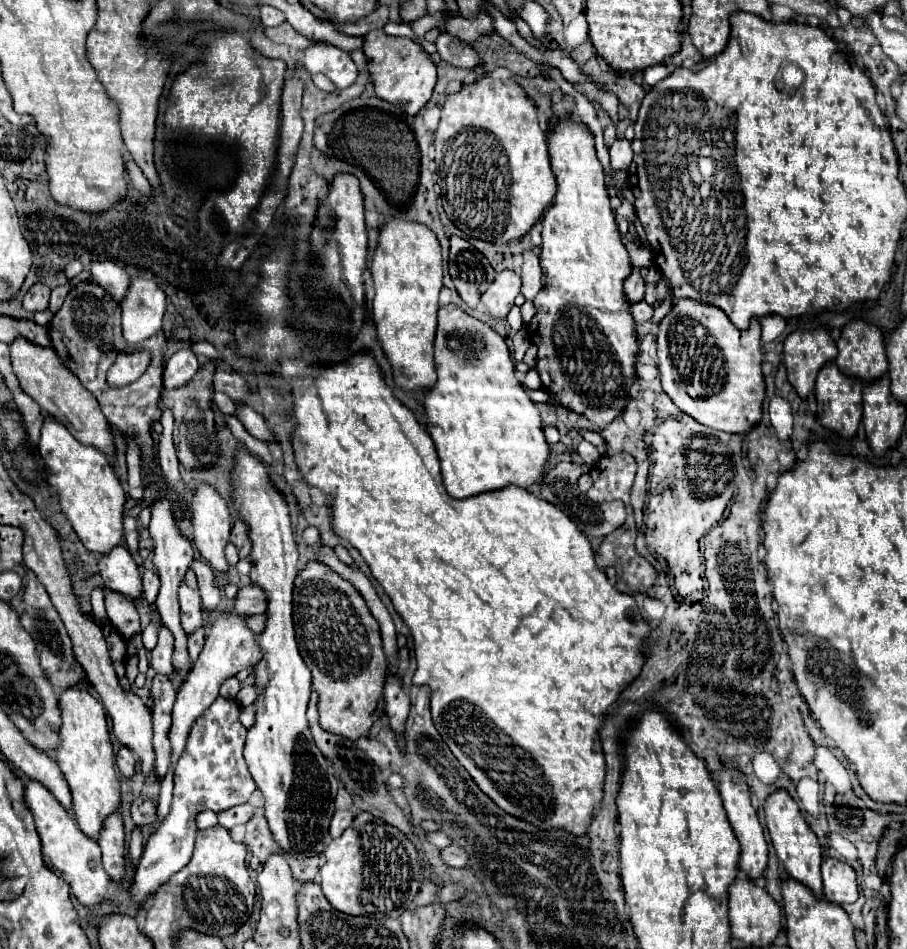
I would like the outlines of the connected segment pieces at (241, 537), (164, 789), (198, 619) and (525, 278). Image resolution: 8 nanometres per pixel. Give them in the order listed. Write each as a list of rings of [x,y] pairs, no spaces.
[[[236,520],[232,526],[232,534],[230,534],[230,542],[238,548],[240,558],[246,558],[250,554],[250,538],[246,532],[246,526],[242,524],[242,520]]]
[[[172,770],[166,774],[166,778],[160,784],[160,796],[158,796],[158,822],[166,818],[170,812],[170,802],[172,802]]]
[[[186,584],[180,586],[180,610],[182,610],[182,628],[186,634],[194,632],[194,628],[202,628],[202,602],[198,590],[188,588]]]
[[[532,250],[524,252],[524,266],[522,266],[522,290],[520,294],[526,300],[534,300],[534,296],[542,290],[542,268],[540,268],[540,260]]]

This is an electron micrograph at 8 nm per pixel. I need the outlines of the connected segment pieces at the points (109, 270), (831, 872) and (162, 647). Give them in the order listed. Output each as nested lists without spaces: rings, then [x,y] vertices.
[[[94,262],[92,264],[92,276],[98,280],[98,284],[102,288],[106,288],[106,292],[110,292],[110,296],[114,296],[114,300],[124,300],[126,292],[128,292],[128,284],[130,284],[130,276],[114,262]]]
[[[824,858],[822,880],[824,880],[824,896],[828,902],[850,904],[858,900],[856,872],[846,862],[836,858]]]
[[[162,626],[160,634],[158,634],[158,644],[150,652],[152,654],[150,666],[154,668],[154,672],[166,674],[166,676],[170,676],[174,672],[174,668],[172,668],[172,652],[174,652],[174,638],[170,636],[170,630],[166,626]]]

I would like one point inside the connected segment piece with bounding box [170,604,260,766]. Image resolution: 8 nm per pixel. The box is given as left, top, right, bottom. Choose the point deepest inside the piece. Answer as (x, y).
(230, 647)

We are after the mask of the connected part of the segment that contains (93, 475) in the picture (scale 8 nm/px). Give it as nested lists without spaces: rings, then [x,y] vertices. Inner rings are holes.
[[[44,418],[42,438],[38,442],[38,450],[42,454],[44,464],[48,466],[46,474],[48,484],[58,492],[62,512],[70,520],[74,532],[80,536],[86,550],[96,554],[108,554],[122,542],[124,536],[124,490],[106,460],[92,446],[80,444],[60,422],[52,418]]]

